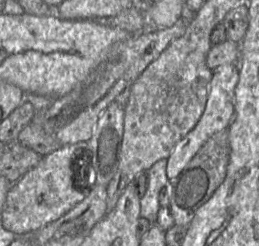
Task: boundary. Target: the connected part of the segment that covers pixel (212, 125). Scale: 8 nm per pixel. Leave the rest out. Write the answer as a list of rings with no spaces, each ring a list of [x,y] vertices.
[[[237,63],[220,65],[213,70],[203,114],[195,127],[176,144],[167,158],[166,175],[169,180],[175,178],[180,173],[212,135],[229,127],[233,121],[234,93],[238,80],[239,72]]]

